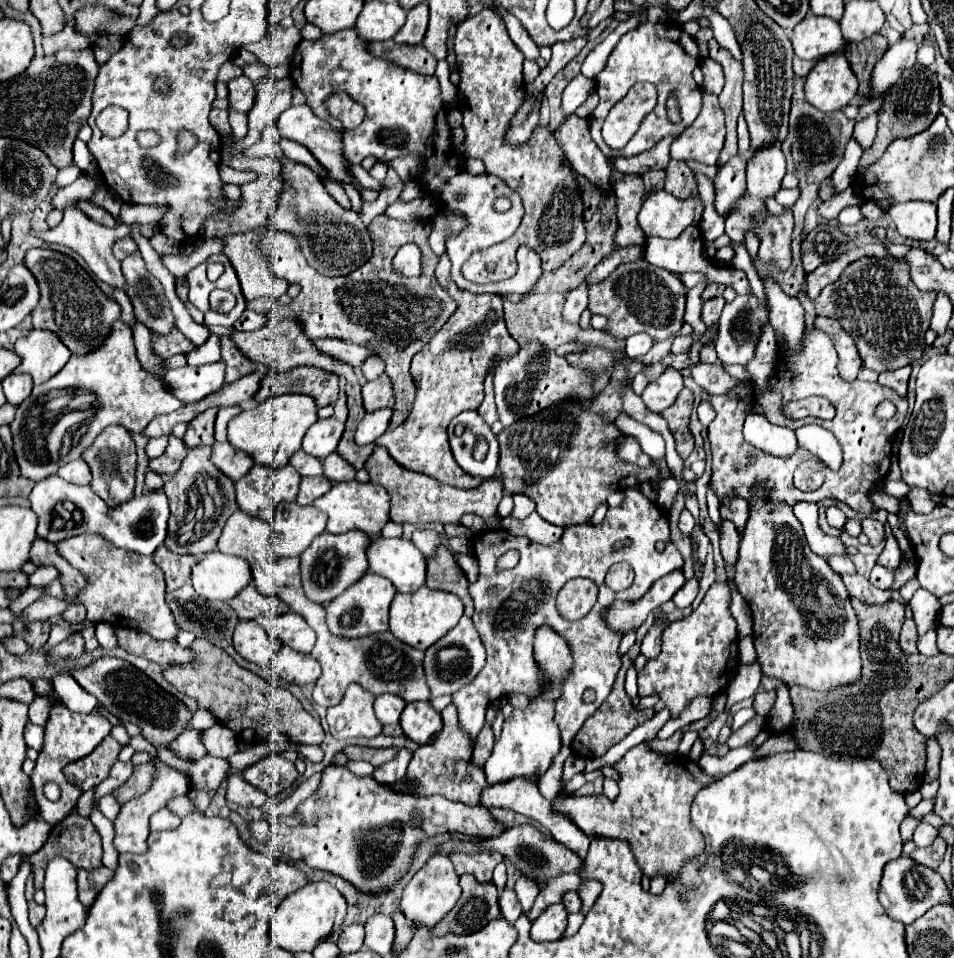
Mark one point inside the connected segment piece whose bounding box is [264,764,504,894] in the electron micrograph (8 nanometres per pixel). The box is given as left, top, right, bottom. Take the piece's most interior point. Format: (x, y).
(365, 833)

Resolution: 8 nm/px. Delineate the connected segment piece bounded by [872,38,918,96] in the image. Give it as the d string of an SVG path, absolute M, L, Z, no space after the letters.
M902 38L888 48L888 52L882 56L872 72L872 96L886 92L900 78L902 70L914 66L916 50L918 44L914 38Z

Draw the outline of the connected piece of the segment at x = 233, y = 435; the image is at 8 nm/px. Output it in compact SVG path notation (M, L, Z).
M284 394L276 398L268 398L256 408L244 410L238 418L228 424L228 442L246 452L256 464L264 466L286 466L290 456L300 450L302 438L306 430L318 420L318 406L310 396L302 394Z

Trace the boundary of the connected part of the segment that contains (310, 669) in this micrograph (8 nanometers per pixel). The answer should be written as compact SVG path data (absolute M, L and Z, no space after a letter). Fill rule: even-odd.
M282 646L270 662L270 670L288 684L314 684L320 676L320 664L310 656Z

